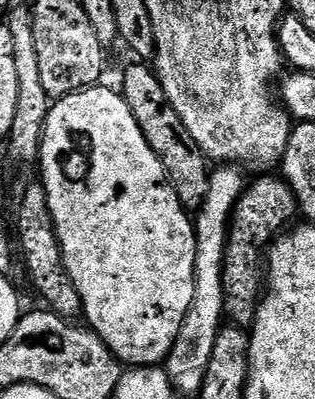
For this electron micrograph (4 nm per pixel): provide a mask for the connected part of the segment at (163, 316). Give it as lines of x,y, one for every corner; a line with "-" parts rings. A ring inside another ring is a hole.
98,85
76,91
74,95
65,95
50,106
49,116
45,122
45,135
41,138
39,179
45,184
47,201
51,205
51,217
55,221
65,268
81,298
84,322
108,345
113,356
121,360
122,364
130,368
156,367
164,364
165,358
171,353
171,345
175,345
175,337
179,337
179,325
183,325
183,317
187,317
187,309
191,309
191,301
195,297
197,233
190,212
186,211
179,201
169,175
163,169
163,161
159,161
147,137
143,137
143,129
139,129
139,121
135,121
124,95
114,88
113,92
111,88
105,86

